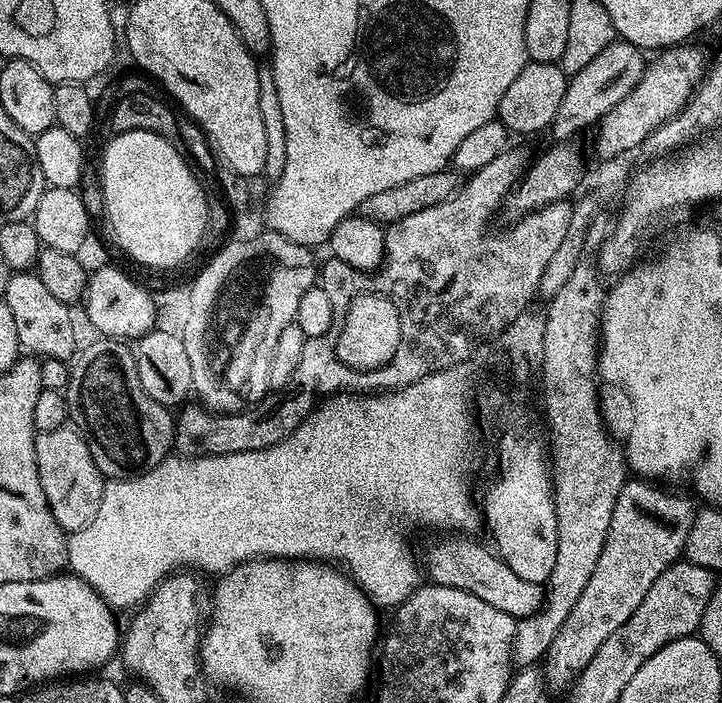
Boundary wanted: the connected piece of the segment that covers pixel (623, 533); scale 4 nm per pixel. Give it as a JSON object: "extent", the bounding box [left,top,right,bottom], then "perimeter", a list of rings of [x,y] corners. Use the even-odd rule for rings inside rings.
{"extent":[542,478,694,685],"perimeter":[[[643,478],[625,480],[618,502],[614,502],[614,518],[610,518],[610,530],[598,566],[594,566],[586,590],[582,590],[578,602],[574,602],[570,618],[562,622],[562,630],[558,630],[543,661],[542,671],[549,685],[567,685],[575,681],[590,658],[598,654],[598,646],[602,646],[602,642],[642,606],[642,598],[646,598],[646,590],[654,586],[654,578],[683,557],[694,507],[686,497],[664,488],[667,487]]]}

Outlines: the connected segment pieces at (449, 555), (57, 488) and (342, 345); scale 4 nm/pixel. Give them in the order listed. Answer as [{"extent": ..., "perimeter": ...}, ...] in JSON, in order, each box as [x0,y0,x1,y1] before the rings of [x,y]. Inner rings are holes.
[{"extent":[422,534,545,618],"perimeter":[[[468,534],[437,536],[440,537],[425,550],[424,560],[422,556],[422,568],[431,583],[466,590],[466,594],[474,594],[474,598],[482,598],[482,602],[490,602],[490,606],[517,618],[534,614],[544,605],[545,585],[518,578],[491,547],[483,548]]]},{"extent":[36,426,106,534],"perimeter":[[[72,426],[49,432],[37,432],[36,461],[48,505],[65,533],[71,534],[79,528],[85,528],[94,518],[94,514],[98,514],[106,483],[104,473],[100,471],[100,467],[90,454],[87,439]]]},{"extent":[334,292,400,371],"perimeter":[[[374,292],[362,293],[351,299],[342,321],[340,334],[334,343],[334,355],[348,368],[368,371],[383,367],[393,358],[400,342],[400,318],[389,297]]]}]

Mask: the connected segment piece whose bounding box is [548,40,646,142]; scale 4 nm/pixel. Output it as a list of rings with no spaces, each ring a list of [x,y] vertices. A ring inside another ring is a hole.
[[[613,40],[585,68],[571,75],[562,103],[558,106],[558,114],[548,127],[549,134],[553,136],[551,139],[556,142],[569,141],[575,137],[574,134],[598,124],[641,81],[646,67],[643,56],[643,51],[628,41]]]

